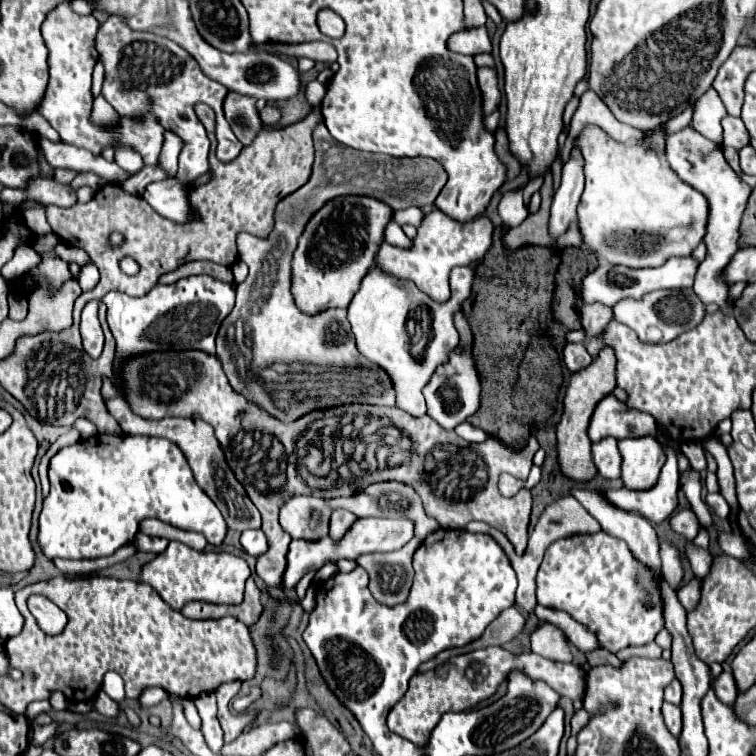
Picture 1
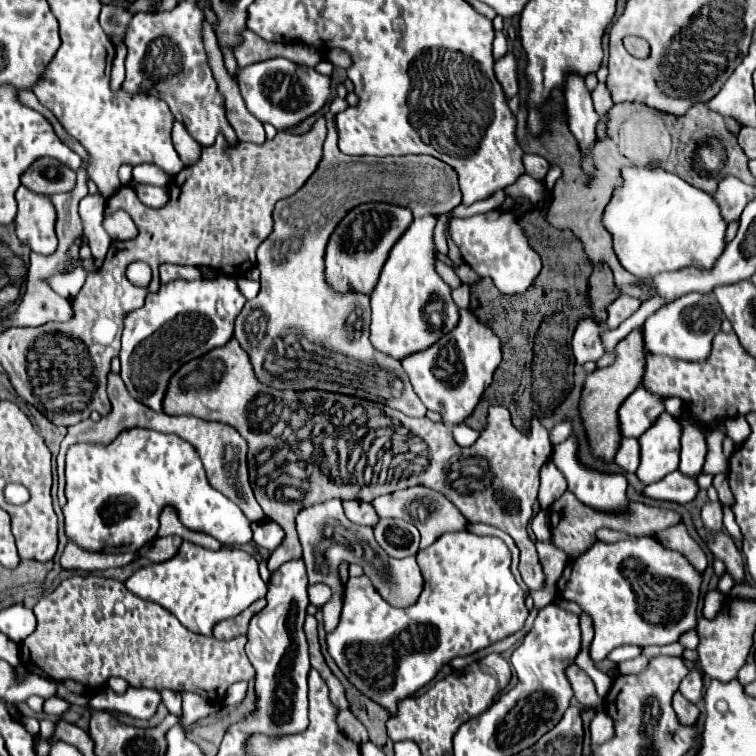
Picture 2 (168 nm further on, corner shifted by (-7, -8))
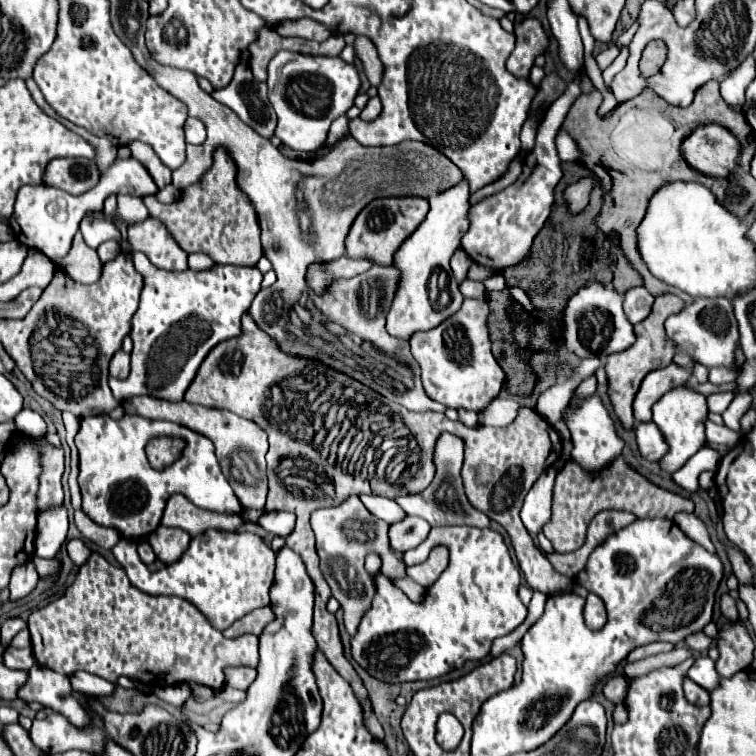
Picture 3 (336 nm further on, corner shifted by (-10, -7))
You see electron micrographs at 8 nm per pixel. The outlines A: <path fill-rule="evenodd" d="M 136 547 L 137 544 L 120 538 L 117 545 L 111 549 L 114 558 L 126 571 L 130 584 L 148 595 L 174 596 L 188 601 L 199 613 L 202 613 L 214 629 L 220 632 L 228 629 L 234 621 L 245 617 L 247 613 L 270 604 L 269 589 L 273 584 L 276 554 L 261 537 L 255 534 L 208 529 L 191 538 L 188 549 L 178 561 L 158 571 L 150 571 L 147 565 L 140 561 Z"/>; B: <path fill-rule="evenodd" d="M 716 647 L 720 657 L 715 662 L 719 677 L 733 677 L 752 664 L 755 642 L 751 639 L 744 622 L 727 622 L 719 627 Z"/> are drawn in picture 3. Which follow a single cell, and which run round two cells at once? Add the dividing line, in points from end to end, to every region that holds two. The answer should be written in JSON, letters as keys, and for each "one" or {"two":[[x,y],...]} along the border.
{"A":"one","B":"one"}

